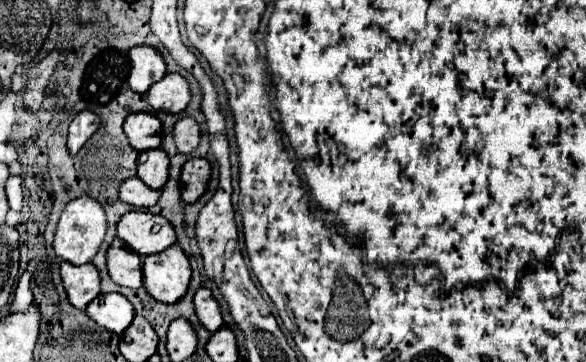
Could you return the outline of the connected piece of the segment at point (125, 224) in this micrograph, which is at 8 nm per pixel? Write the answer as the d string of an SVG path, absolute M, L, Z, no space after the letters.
M132 210L126 216L122 216L116 234L140 256L158 254L176 242L176 232L164 216L142 212L142 210Z

